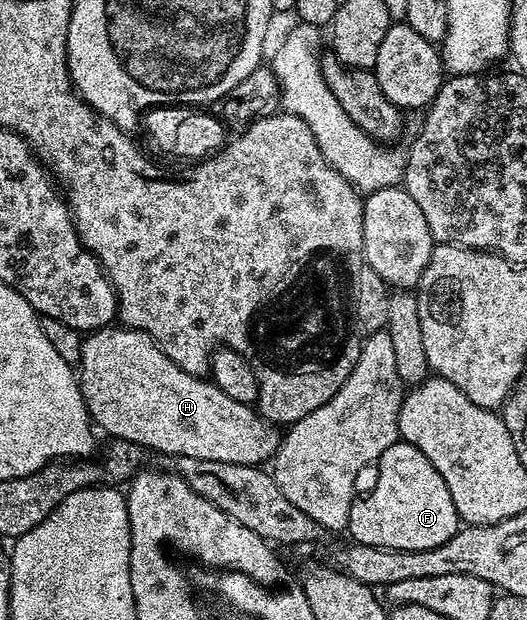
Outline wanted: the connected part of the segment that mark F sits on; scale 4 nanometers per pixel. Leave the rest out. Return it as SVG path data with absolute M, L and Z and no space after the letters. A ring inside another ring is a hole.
M402 439L396 441L380 455L378 469L375 486L351 503L346 532L352 533L358 544L379 545L382 549L432 549L459 532L461 522L453 495L449 495L449 487L445 487L445 479L441 479L437 467L433 467L417 447Z

